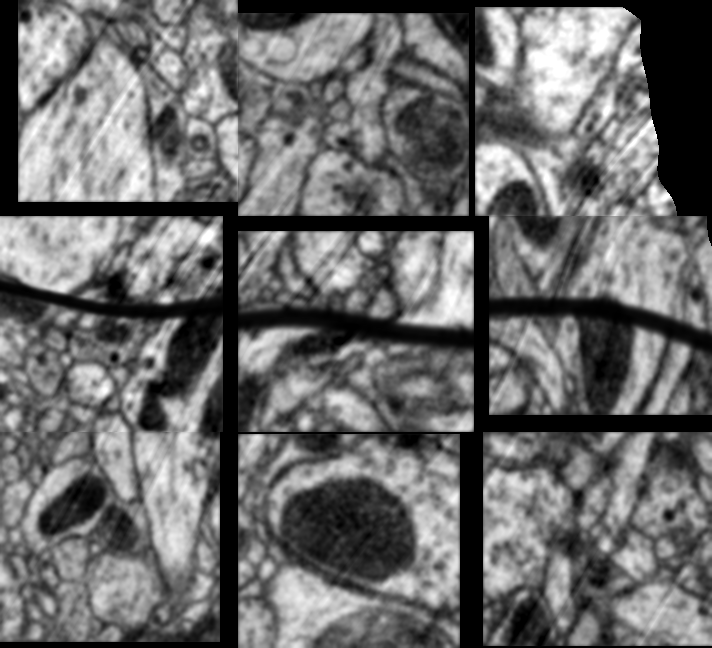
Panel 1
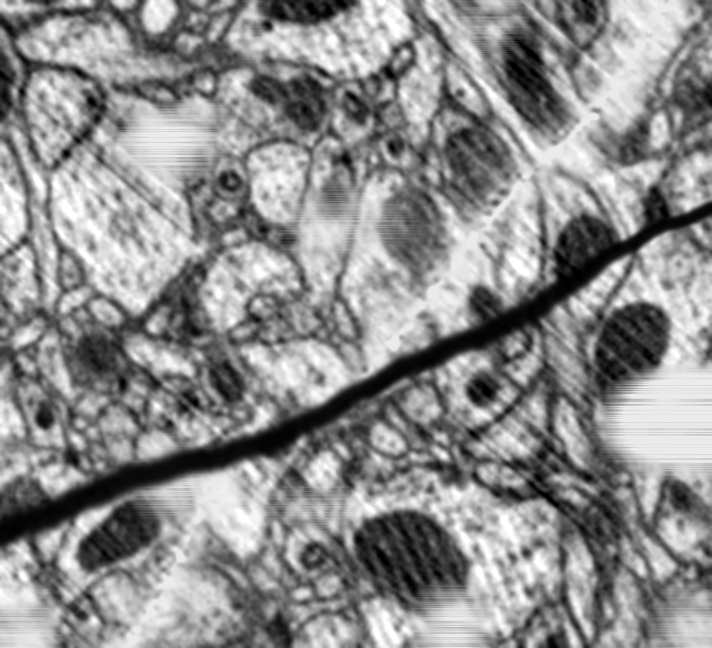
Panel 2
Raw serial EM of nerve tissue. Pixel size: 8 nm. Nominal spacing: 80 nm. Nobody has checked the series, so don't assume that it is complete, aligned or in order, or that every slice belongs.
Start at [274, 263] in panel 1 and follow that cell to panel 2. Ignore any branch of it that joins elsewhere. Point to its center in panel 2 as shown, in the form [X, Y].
[318, 245]

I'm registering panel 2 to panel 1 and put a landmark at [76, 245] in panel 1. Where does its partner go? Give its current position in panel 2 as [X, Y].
[156, 260]

